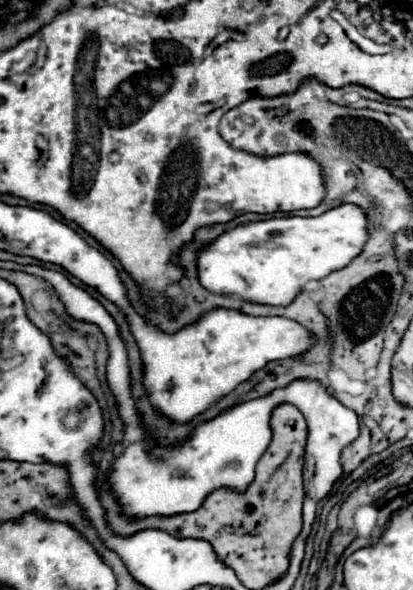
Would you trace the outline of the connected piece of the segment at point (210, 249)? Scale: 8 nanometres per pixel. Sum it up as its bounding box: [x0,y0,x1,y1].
[198,204,370,306]

